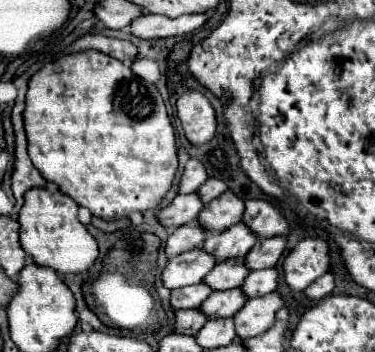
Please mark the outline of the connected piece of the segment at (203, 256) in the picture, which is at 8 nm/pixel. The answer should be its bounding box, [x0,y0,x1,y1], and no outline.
[161,248,217,288]

